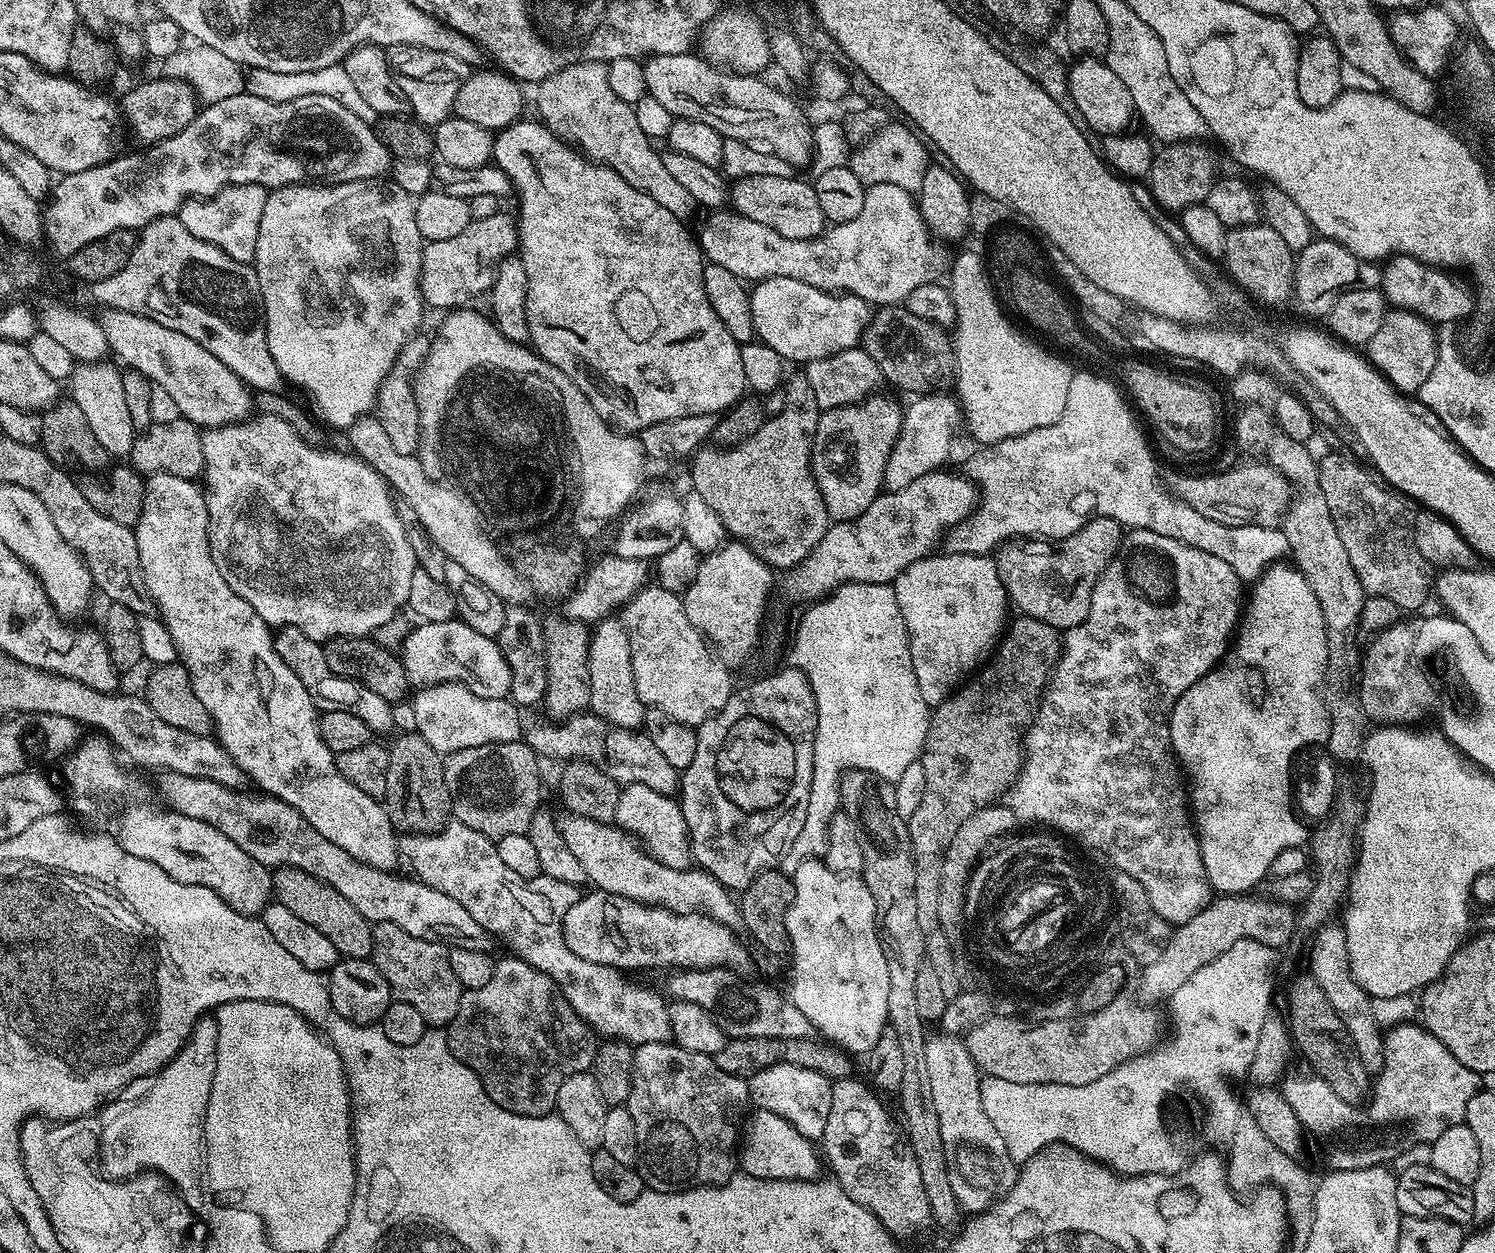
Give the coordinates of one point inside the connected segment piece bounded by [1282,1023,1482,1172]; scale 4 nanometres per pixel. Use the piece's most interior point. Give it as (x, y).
(1423, 1089)

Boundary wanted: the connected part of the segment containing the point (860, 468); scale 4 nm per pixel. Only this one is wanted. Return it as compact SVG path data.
M880 394L869 397L870 406L864 412L874 416L874 430L872 438L866 442L856 444L856 460L846 460L844 464L824 464L822 452L812 452L812 476L816 479L818 490L822 494L822 502L826 502L828 514L834 514L837 520L854 520L854 514L861 515L873 504L884 488L884 471L886 462L890 458L890 450L900 433L904 421L901 405Z

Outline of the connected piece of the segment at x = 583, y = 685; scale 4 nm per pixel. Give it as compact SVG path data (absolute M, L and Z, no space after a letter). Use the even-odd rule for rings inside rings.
M552 616L543 621L544 653L548 663L548 685L542 701L553 721L564 722L578 717L591 705L590 674L588 673L588 644L590 628L587 623L573 618Z

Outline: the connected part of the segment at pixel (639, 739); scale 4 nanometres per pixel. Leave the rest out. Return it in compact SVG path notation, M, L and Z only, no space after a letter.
M590 714L590 730L594 732L594 724L602 726L606 734L600 736L600 740L590 749L590 761L598 765L615 784L637 784L638 786L650 786L650 790L658 790L658 794L675 797L680 787L681 773L666 757L650 742L650 738L643 731L629 728L617 728L609 726L595 714Z

